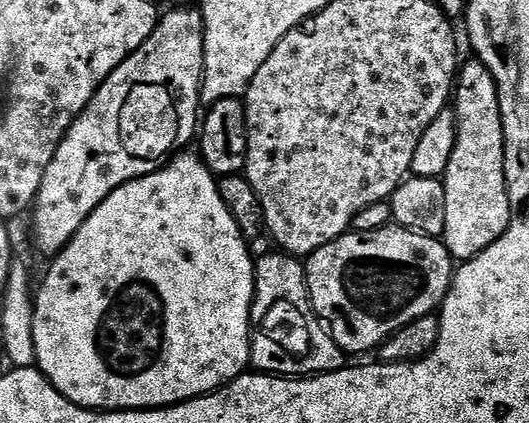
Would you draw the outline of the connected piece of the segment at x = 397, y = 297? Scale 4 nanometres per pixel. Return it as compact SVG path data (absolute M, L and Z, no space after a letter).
M391 224L372 232L347 232L304 262L310 302L332 340L347 356L377 351L400 328L435 313L454 281L455 259L436 238Z

